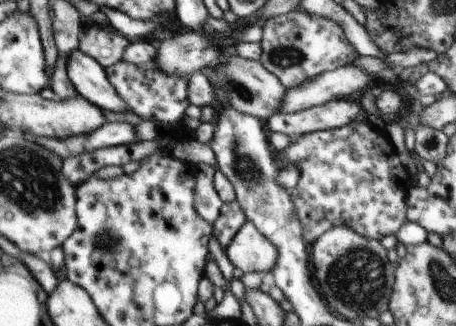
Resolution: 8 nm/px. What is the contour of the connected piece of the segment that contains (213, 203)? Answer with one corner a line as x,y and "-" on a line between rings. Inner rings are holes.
202,163
201,173
197,175
196,211
205,220
209,220
209,223
217,221
223,205
214,188
214,173
216,170
216,168

